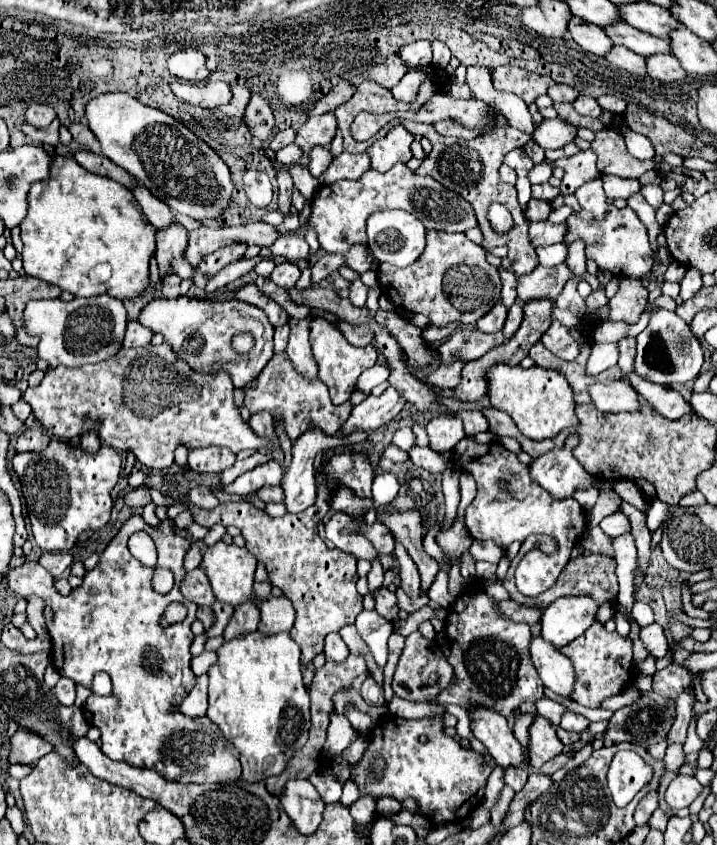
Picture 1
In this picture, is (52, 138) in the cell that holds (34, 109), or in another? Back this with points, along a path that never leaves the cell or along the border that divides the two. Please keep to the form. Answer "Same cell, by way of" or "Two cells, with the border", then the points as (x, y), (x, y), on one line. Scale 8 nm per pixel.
Two cells, with the border (26, 121), (29, 124), (36, 126), (37, 128), (44, 128), (51, 124), (51, 122), (54, 119), (56, 119)

